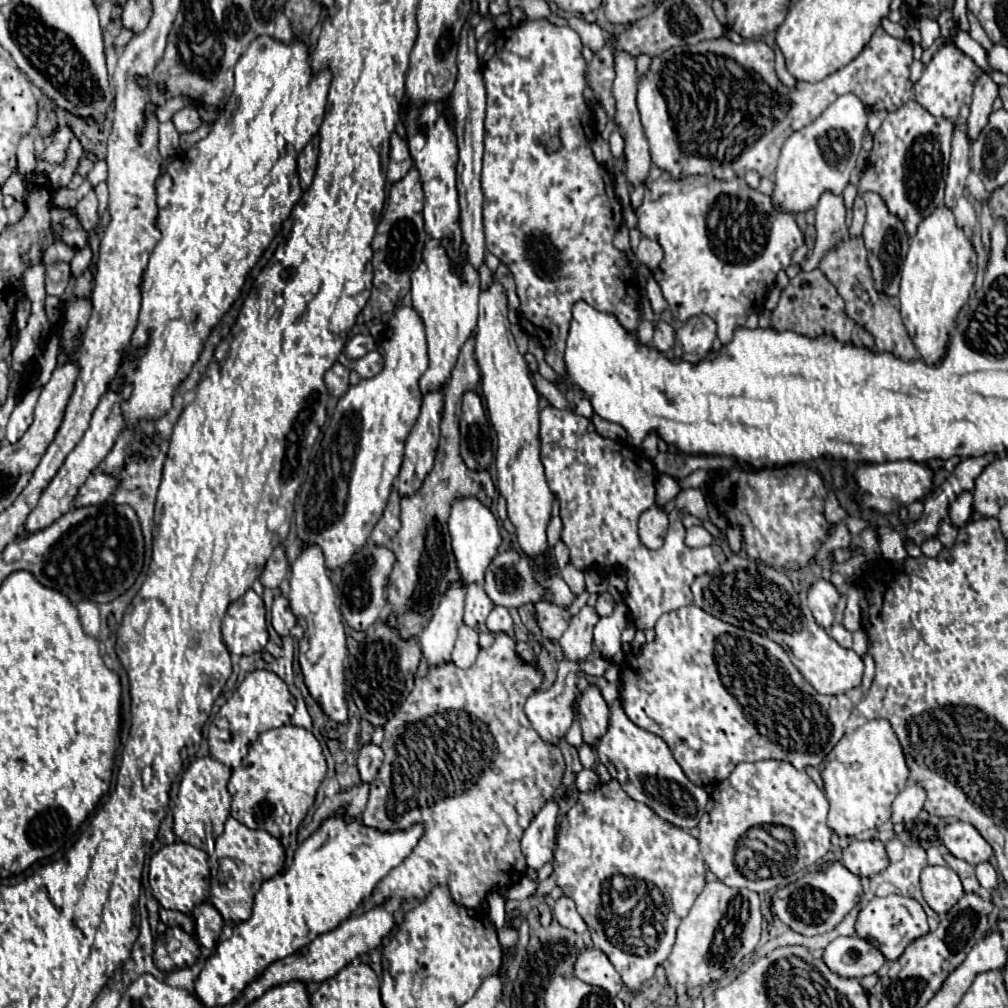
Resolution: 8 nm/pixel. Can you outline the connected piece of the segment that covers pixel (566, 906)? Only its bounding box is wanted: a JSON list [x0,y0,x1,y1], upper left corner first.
[554,897,586,933]

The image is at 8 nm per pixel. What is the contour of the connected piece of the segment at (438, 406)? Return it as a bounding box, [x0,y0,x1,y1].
[398,389,444,495]

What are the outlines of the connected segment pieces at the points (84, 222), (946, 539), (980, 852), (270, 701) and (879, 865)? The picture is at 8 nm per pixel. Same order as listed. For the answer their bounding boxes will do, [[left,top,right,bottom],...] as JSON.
[[72,191,98,233],[938,519,958,549],[942,821,992,865],[208,669,296,769],[842,839,890,877]]

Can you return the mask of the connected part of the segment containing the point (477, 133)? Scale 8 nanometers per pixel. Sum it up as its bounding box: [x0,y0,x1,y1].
[450,23,486,269]

